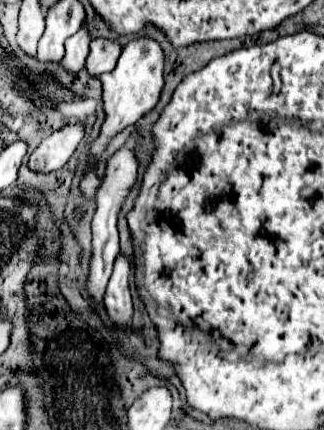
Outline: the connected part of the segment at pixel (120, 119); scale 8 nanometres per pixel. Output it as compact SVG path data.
M137 37L131 43L127 43L127 47L123 49L117 67L109 73L103 73L99 77L99 81L103 83L103 111L105 111L105 121L101 123L101 131L99 135L89 143L89 171L81 177L79 181L79 189L81 189L81 203L75 207L75 215L83 217L85 215L85 207L91 199L95 199L97 189L101 185L101 177L97 175L97 167L101 161L101 155L107 151L109 141L121 133L125 127L137 123L147 111L151 111L161 95L163 89L163 51L161 47L153 41L153 39L143 39Z

